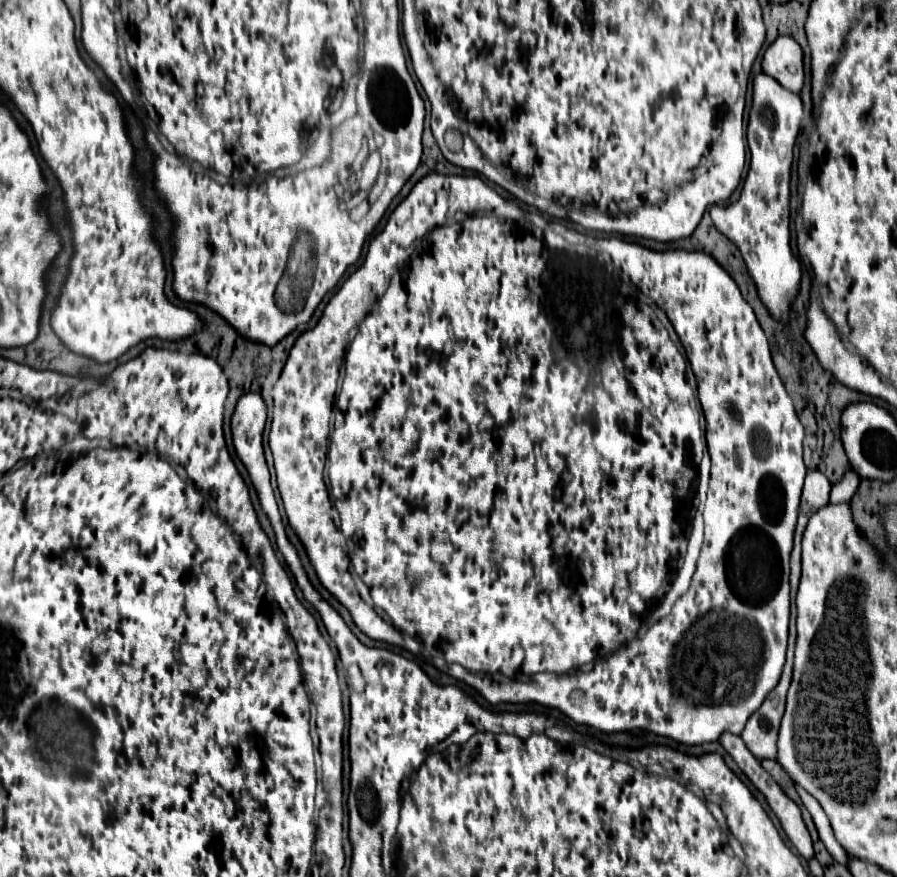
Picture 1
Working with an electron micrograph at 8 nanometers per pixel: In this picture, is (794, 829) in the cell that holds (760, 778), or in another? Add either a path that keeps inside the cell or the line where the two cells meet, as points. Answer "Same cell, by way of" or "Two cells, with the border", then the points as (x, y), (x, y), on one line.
Same cell, by way of (775, 807)

